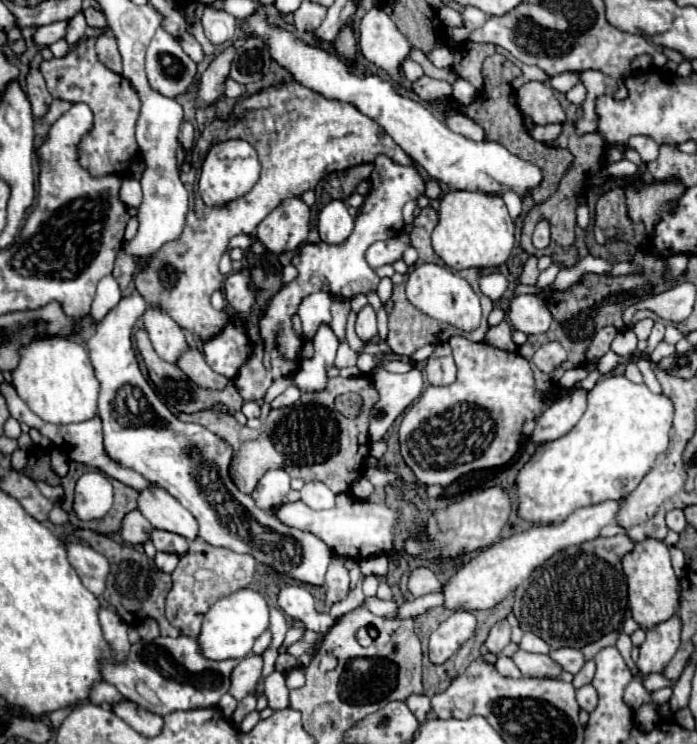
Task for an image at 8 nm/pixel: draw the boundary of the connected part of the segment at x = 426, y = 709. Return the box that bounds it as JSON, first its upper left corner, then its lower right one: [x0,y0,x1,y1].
[406,694,430,722]

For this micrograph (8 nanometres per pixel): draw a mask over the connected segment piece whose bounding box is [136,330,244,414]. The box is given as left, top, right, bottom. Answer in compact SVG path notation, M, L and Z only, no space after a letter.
M138 330L138 332L136 332L136 346L138 346L138 350L140 350L140 356L142 356L144 364L146 364L148 378L150 378L150 382L154 384L156 394L160 396L160 400L162 400L168 408L172 408L172 410L176 410L176 412L186 412L186 414L200 412L200 410L204 410L204 408L210 408L210 406L216 404L216 402L226 404L226 406L230 408L230 412L236 412L236 410L242 408L244 400L242 400L242 396L238 394L238 390L236 390L236 386L234 386L234 380L228 380L228 384L226 384L224 390L200 388L200 386L194 384L178 366L174 366L174 364L162 360L162 358L154 352L154 348L152 348L152 344L150 344L150 338L148 338L146 330Z

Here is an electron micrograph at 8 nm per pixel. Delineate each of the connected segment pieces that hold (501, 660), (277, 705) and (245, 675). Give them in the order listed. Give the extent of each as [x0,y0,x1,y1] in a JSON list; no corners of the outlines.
[[496,656,522,678],[264,672,290,710],[230,654,262,700]]

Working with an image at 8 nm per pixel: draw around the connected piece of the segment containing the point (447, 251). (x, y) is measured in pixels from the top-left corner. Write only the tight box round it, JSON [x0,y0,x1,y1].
[432,190,514,272]

